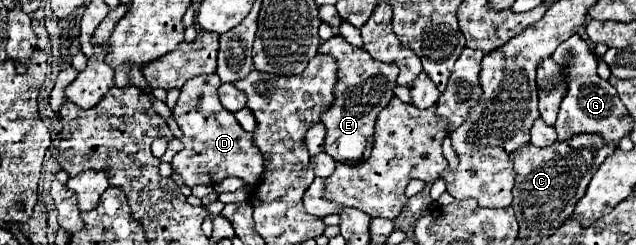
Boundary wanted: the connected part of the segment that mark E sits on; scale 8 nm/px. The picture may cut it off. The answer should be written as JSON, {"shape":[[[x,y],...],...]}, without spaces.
{"shape":[[[332,36],[322,42],[318,54],[334,56],[338,66],[338,80],[334,88],[334,102],[322,114],[322,124],[326,126],[326,152],[346,164],[354,164],[362,158],[368,158],[372,146],[372,132],[378,112],[392,100],[396,86],[396,64],[384,64],[374,60],[364,48],[350,46],[342,36]]]}

